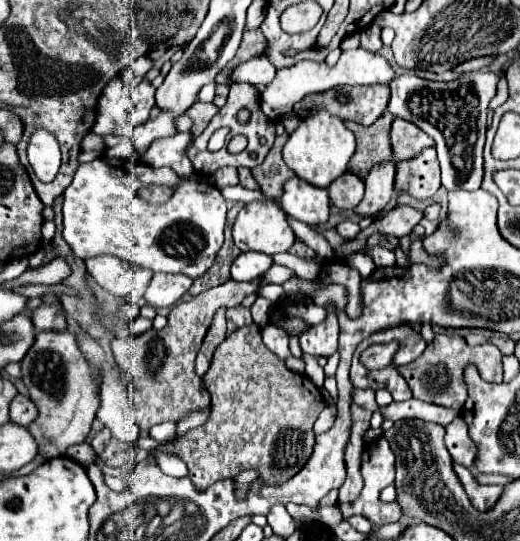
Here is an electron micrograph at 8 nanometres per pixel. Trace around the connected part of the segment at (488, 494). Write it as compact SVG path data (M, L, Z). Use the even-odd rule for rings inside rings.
M454 463L454 471L456 471L458 479L462 481L464 491L466 491L466 495L468 495L470 503L472 503L480 513L486 513L486 511L490 511L490 509L496 505L496 501L500 499L500 495L502 495L502 491L504 491L504 485L486 485L486 487L482 487L482 485L476 483L474 475L472 475L466 467L460 467L458 463Z

